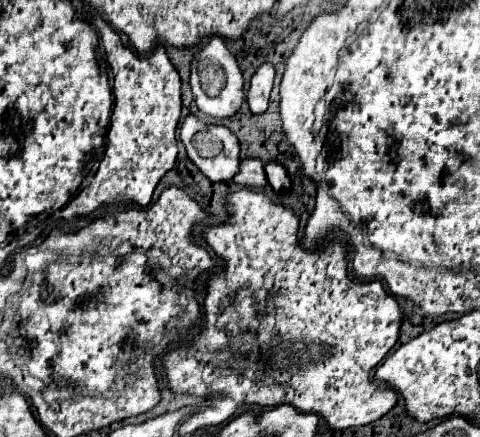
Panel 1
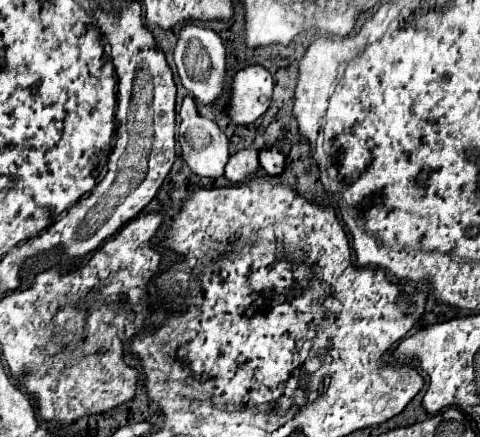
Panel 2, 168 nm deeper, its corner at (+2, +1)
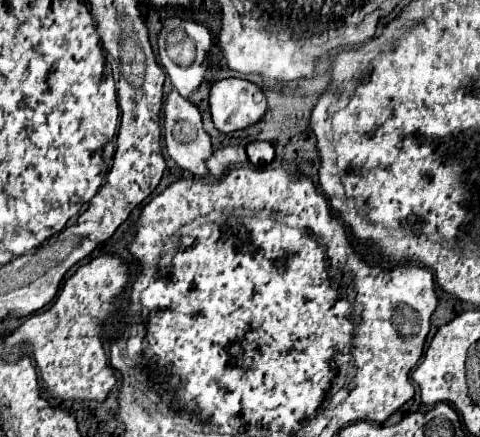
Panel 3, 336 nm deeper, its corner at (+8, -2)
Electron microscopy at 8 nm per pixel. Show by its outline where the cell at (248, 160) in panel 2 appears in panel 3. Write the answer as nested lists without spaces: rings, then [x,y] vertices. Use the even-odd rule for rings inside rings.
[[[225,146],[215,150],[207,160],[207,170],[215,178],[221,178],[223,172],[233,164],[247,164],[247,154],[243,146]]]

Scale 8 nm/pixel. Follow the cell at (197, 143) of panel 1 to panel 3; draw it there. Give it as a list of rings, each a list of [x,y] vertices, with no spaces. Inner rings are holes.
[[[171,90],[165,104],[163,104],[163,116],[165,116],[165,144],[167,144],[167,154],[185,170],[197,174],[197,176],[207,176],[207,166],[205,160],[211,156],[211,140],[207,132],[203,130],[201,124],[201,114],[199,110],[183,98],[177,90]]]

